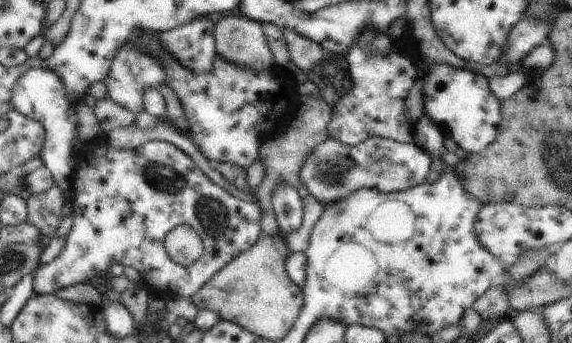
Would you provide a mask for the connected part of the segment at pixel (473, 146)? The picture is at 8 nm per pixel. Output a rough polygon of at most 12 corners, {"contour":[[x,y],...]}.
{"contour":[[449,63],[421,73],[424,113],[468,155],[496,139],[488,78]]}

